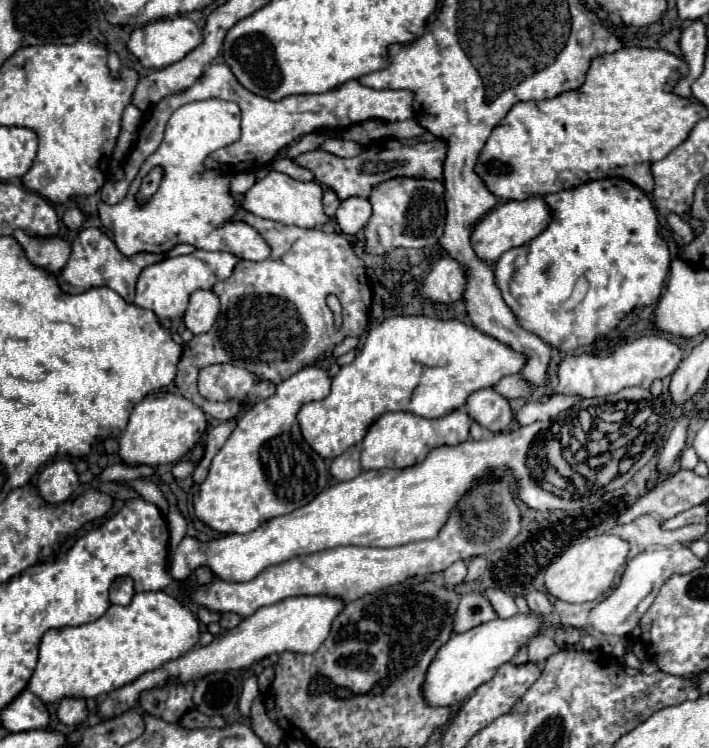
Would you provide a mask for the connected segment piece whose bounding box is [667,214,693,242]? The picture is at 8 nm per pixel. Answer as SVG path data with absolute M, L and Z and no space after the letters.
M667 214L667 224L671 226L673 232L677 232L685 242L691 242L693 240L693 230L691 226L677 214Z

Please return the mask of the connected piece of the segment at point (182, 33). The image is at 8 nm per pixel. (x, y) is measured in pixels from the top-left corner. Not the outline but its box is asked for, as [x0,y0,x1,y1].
[127,16,201,70]

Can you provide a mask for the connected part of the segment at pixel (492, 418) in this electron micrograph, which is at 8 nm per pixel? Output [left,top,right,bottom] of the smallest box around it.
[465,388,513,432]

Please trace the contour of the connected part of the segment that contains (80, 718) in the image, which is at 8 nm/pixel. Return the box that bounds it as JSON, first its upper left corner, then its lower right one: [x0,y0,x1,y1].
[57,698,87,726]

